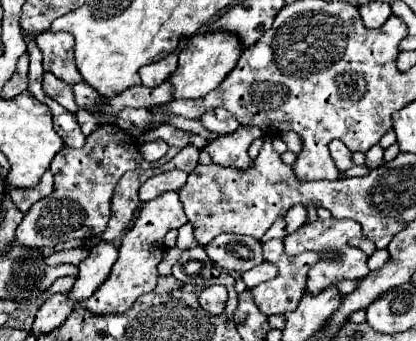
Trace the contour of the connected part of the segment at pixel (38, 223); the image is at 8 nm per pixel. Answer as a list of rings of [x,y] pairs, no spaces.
[[[101,124],[91,136],[87,136],[85,146],[79,150],[63,146],[51,162],[51,172],[55,176],[55,188],[47,198],[41,198],[39,202],[35,202],[29,208],[21,226],[17,228],[17,242],[23,246],[31,246],[31,248],[41,248],[41,246],[53,248],[59,242],[67,242],[73,238],[85,240],[95,234],[101,234],[111,216],[113,188],[127,170],[137,170],[137,160],[135,160],[137,152],[139,152],[137,142],[125,130],[121,130],[117,124]]]

